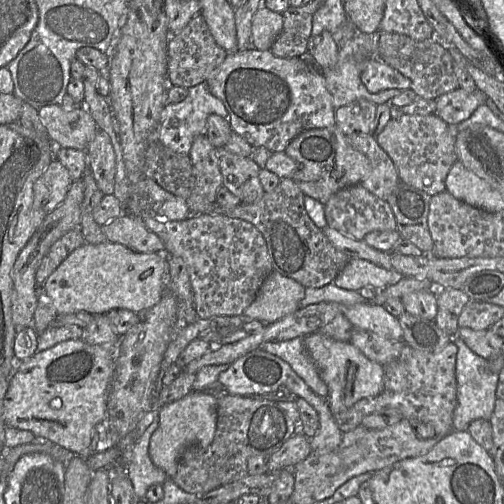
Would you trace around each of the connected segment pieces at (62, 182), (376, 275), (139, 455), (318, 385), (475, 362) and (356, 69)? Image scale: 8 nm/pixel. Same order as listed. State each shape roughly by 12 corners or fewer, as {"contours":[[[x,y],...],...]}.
{"contours":[[[54,158],[34,183],[35,208],[49,214],[72,179]],[[351,258],[333,283],[357,291],[383,289],[402,277],[368,260]],[[159,410],[130,452],[126,473],[143,499],[168,475],[156,467],[148,448],[159,426]],[[303,337],[258,348],[288,363],[315,394],[327,386],[305,349]],[[460,337],[453,431],[489,421],[499,376]],[[382,32],[357,33],[324,73],[334,109],[360,99],[381,105],[402,92],[371,93],[361,81]]]}

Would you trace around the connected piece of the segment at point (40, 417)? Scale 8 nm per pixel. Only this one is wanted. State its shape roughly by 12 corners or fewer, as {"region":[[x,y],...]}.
{"region":[[118,344],[19,361],[6,426],[86,461]]}

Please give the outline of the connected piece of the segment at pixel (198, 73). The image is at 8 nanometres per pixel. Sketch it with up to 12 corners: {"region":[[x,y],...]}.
{"region":[[197,14],[167,44],[170,86],[207,80],[228,52]]}

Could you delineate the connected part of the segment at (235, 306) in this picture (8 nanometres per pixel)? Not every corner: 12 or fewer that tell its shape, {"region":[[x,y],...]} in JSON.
{"region":[[142,213],[199,319],[243,315],[273,271],[251,223]]}

